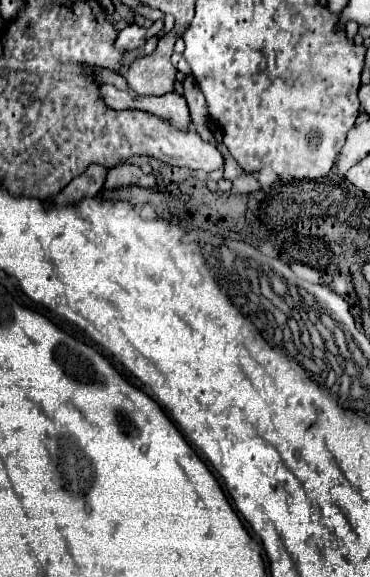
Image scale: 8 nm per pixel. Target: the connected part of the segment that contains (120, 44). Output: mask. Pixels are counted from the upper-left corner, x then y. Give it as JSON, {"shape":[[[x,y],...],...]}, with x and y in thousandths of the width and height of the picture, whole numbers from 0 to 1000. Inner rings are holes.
{"shape":[[[365,40],[343,43],[332,54],[322,54],[316,68],[311,68],[311,85],[316,88],[332,88],[332,92],[349,92],[349,88],[365,88],[365,85],[381,85],[392,78],[392,71],[430,57],[435,54],[435,40],[419,40],[408,50],[386,50]]]}

